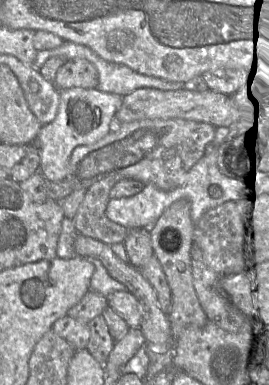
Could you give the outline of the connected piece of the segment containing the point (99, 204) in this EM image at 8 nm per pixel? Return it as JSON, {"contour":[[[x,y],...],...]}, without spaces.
{"contour":[[[107,177],[91,185],[73,218],[79,235],[89,237],[109,246],[123,243],[128,230],[112,221],[105,214],[109,192],[119,178]]]}

